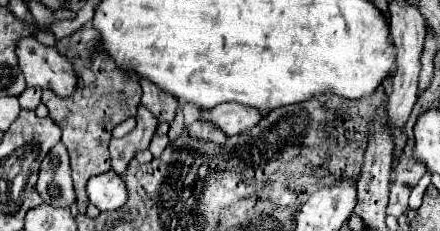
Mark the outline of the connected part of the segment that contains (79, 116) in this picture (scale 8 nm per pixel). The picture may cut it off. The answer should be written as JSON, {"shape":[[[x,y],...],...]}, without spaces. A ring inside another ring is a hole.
{"shape":[[[85,24],[69,38],[57,40],[55,44],[57,50],[73,62],[73,68],[77,72],[77,88],[67,98],[55,96],[51,90],[43,90],[43,104],[49,108],[49,116],[59,124],[63,132],[61,142],[65,144],[71,158],[71,174],[73,174],[79,214],[85,214],[85,208],[89,204],[85,194],[85,182],[89,180],[89,176],[107,172],[111,168],[109,150],[107,150],[111,142],[111,130],[125,118],[135,116],[141,100],[141,86],[137,78],[131,76],[127,80],[127,74],[119,70],[109,56],[99,54],[99,64],[93,64],[89,52],[93,50],[97,40],[99,36],[91,24]],[[113,120],[115,120],[115,126],[113,126]]]}

